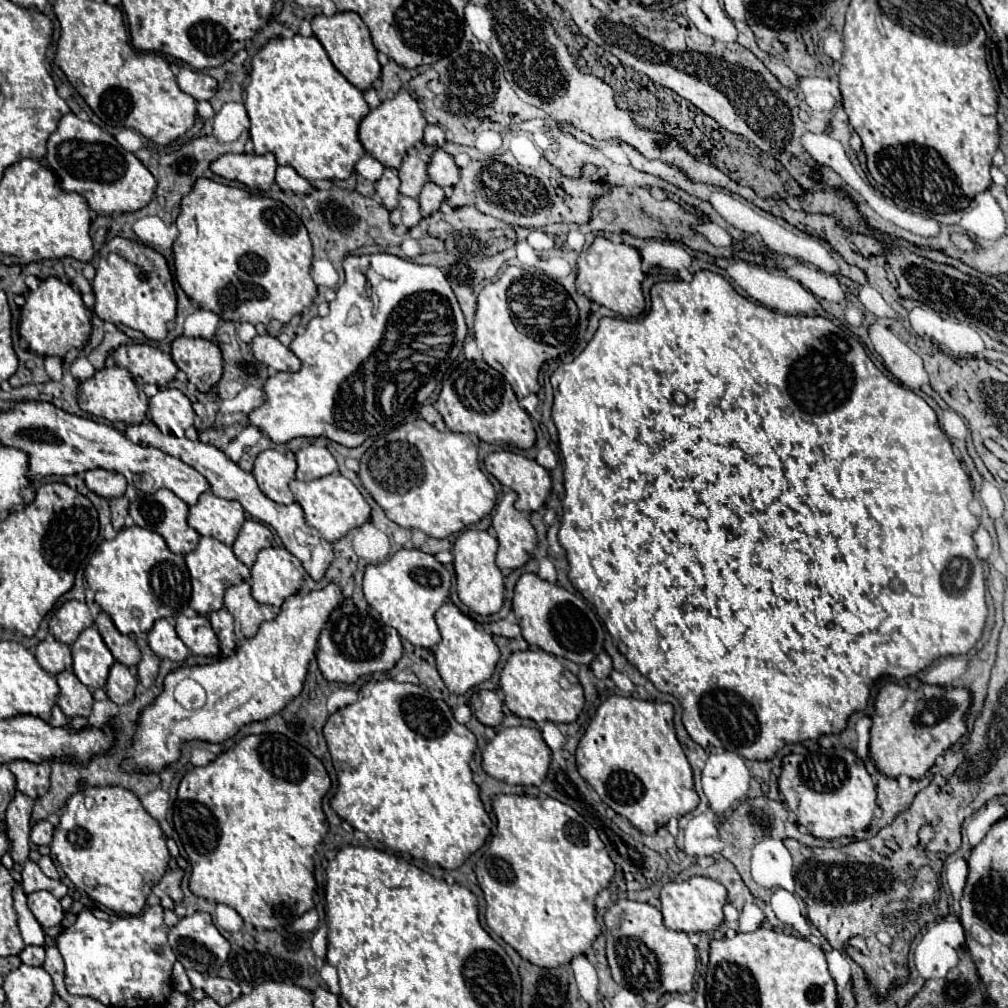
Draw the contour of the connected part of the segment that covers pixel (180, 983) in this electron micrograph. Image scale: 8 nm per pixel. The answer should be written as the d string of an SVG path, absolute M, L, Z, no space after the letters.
M180 962L174 964L174 986L178 992L184 992L184 994L192 994L192 990L194 990L188 976L186 976L186 970Z

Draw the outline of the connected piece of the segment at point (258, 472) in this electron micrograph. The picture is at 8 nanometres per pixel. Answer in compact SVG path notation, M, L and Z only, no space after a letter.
M276 450L260 452L252 470L260 490L278 504L294 502L294 494L288 490L290 480L294 480L294 472L296 472L296 462Z

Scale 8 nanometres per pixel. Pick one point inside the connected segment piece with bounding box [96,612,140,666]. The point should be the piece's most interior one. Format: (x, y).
(124, 649)

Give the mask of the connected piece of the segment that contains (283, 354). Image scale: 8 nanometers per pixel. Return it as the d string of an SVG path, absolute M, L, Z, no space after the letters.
M264 334L264 336L256 336L252 340L252 354L256 356L256 360L260 360L266 366L272 366L278 372L298 372L300 370L300 360L296 358L296 354L282 346L278 342L278 338Z

